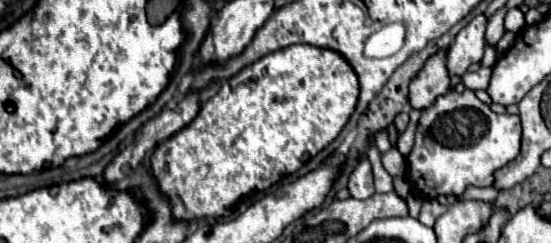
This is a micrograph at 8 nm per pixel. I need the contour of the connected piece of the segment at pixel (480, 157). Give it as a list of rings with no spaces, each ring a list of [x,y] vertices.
[[[465,89],[463,93],[449,91],[435,99],[433,107],[421,111],[421,119],[415,129],[415,145],[407,159],[407,179],[411,183],[411,191],[421,199],[435,199],[439,195],[445,197],[461,197],[467,187],[491,187],[493,175],[497,169],[507,165],[519,155],[521,145],[521,123],[517,115],[497,115],[489,109],[489,105],[481,103],[473,91]]]

